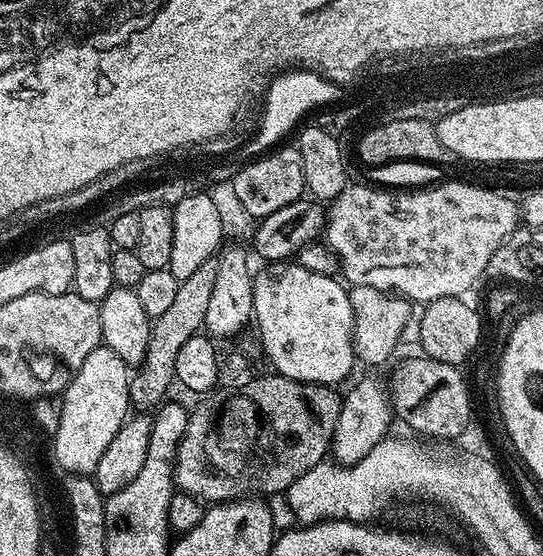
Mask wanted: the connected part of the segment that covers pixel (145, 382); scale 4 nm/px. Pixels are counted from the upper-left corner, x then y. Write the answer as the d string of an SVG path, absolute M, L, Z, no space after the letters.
M215 254L204 262L201 273L192 274L191 277L179 283L171 308L167 309L165 314L155 317L150 329L148 350L145 352L144 362L139 365L130 379L129 396L131 405L135 409L142 412L155 409L163 403L171 391L171 387L175 383L177 351L188 342L188 338L197 335L203 329L218 270L220 270L220 260L219 255Z

